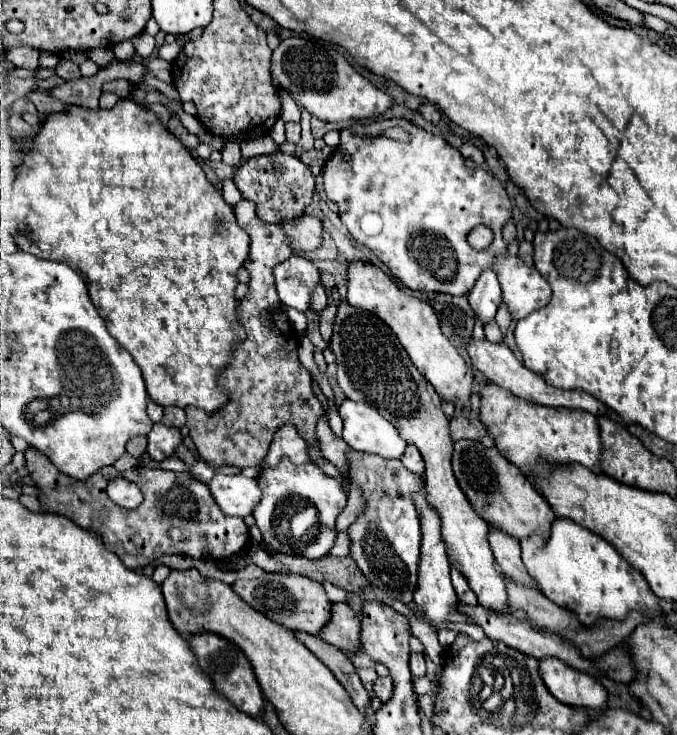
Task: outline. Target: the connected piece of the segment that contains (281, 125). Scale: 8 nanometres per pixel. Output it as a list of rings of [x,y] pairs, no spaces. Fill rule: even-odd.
[[[279,118],[270,129],[269,134],[278,145],[282,145],[286,141],[285,122]]]

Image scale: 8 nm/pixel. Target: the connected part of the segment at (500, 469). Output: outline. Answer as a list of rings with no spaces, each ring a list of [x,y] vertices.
[[[458,440],[454,444],[452,468],[458,486],[466,494],[474,512],[490,526],[516,540],[524,540],[534,532],[540,532],[544,540],[548,538],[552,522],[556,520],[554,510],[548,506],[546,498],[528,482],[528,478],[498,452],[498,448],[484,448],[480,442]]]

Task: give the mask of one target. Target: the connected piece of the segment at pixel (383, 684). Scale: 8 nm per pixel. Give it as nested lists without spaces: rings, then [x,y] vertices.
[[[378,678],[374,682],[374,694],[382,700],[382,702],[388,702],[388,698],[392,696],[394,692],[394,684],[392,684],[392,678]]]

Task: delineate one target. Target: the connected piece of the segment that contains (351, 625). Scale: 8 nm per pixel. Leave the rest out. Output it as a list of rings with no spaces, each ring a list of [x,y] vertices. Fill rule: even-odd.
[[[332,604],[332,618],[320,632],[320,638],[346,654],[358,652],[360,648],[360,614],[348,604]]]

